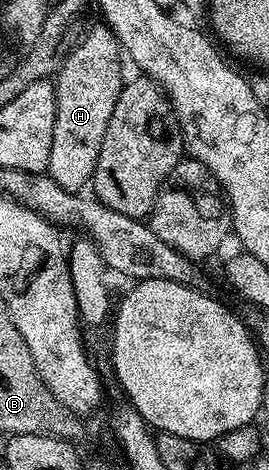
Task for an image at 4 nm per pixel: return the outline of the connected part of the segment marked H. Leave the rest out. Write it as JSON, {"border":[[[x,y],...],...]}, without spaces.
{"border":[[[107,24],[89,25],[76,47],[68,53],[54,75],[56,115],[54,116],[54,144],[50,144],[50,160],[46,173],[72,194],[80,194],[83,186],[92,181],[98,152],[102,152],[102,136],[106,124],[118,104],[126,75],[120,71],[122,51],[115,34]]]}

